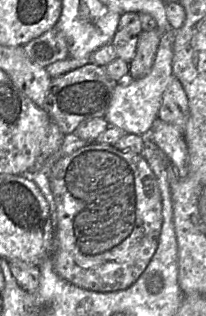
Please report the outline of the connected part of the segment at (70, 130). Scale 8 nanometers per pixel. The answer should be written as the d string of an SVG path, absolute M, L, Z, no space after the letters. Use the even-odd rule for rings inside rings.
M86 63L63 75L51 78L44 110L50 121L59 127L64 136L73 134L83 121L105 117L113 90L117 84L118 82L113 81L107 75L104 67Z

